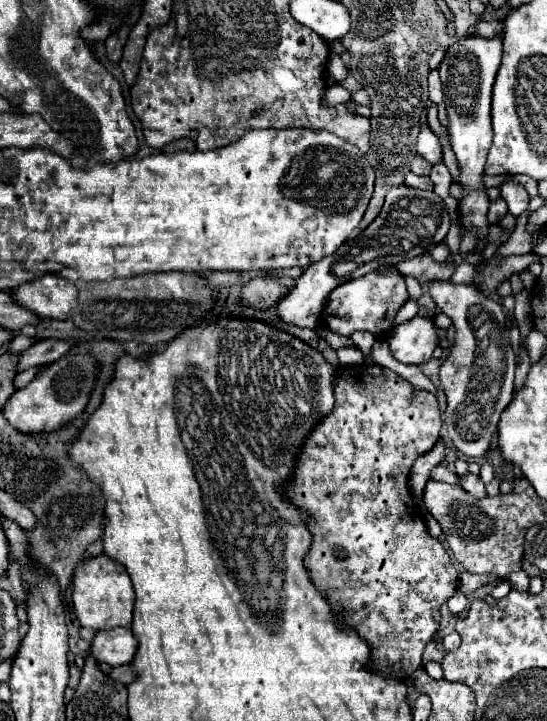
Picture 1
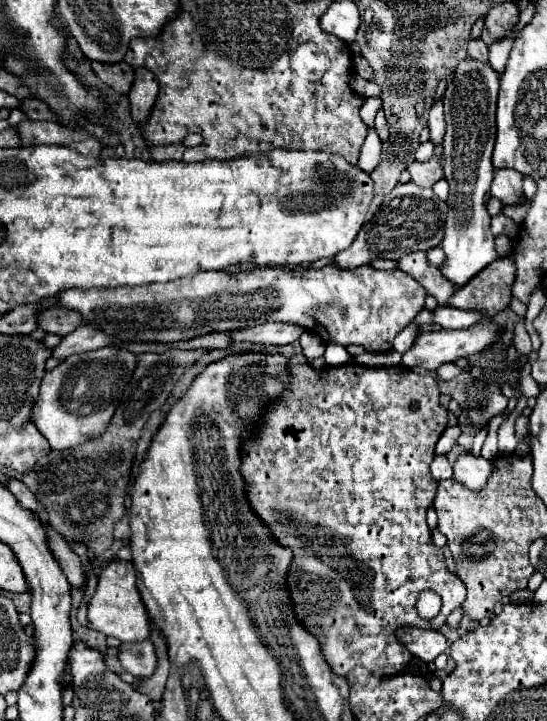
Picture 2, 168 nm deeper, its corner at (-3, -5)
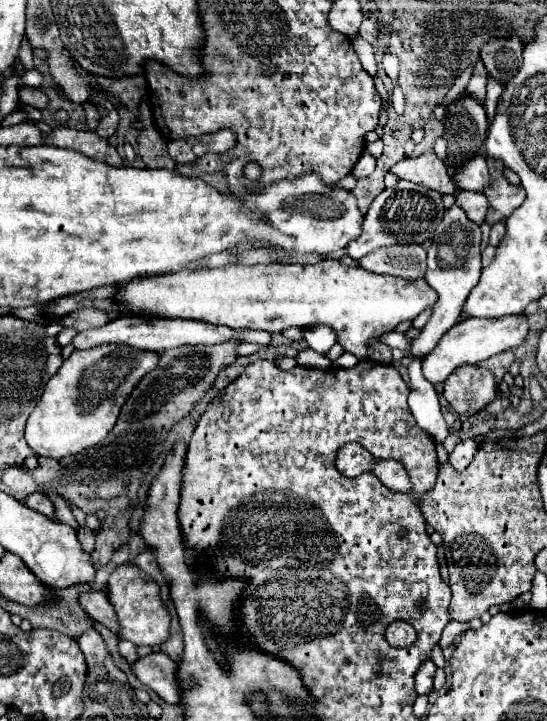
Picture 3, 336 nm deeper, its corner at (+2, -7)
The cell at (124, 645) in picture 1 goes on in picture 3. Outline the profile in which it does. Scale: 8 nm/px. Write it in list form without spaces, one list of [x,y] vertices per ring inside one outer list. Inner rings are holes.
[[[150,653],[132,663],[132,673],[152,691],[156,691],[166,703],[180,703],[176,693],[176,663],[166,653]]]

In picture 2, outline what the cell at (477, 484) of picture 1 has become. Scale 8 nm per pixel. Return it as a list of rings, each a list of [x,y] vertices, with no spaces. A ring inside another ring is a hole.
[[[467,451],[467,453],[459,455],[453,469],[455,469],[455,477],[459,483],[463,483],[465,487],[469,487],[473,491],[479,491],[479,489],[483,489],[483,485],[487,483],[489,475],[491,475],[491,461]]]

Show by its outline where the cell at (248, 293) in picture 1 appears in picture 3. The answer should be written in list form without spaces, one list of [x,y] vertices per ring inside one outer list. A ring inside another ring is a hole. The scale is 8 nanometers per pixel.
[[[324,259],[316,265],[288,265],[288,263],[268,263],[268,265],[224,265],[218,269],[182,269],[176,273],[160,277],[144,277],[116,287],[114,303],[124,307],[128,315],[148,315],[156,319],[192,319],[210,325],[226,325],[232,329],[262,329],[270,333],[282,333],[290,327],[312,329],[326,325],[336,333],[338,343],[360,361],[368,359],[370,341],[390,333],[398,323],[416,319],[426,307],[436,303],[436,291],[420,281],[404,281],[400,277],[370,273],[360,267],[340,265],[336,259]]]

